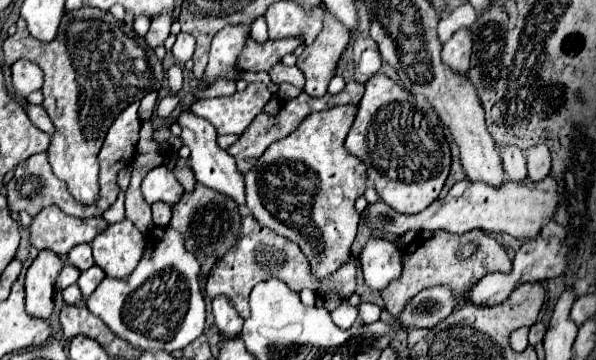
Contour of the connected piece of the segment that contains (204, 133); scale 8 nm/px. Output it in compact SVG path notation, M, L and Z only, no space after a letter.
M182 112L178 116L178 122L182 126L182 140L192 150L190 166L194 170L196 180L208 188L226 192L226 196L232 196L238 204L244 204L244 176L236 170L236 160L226 150L218 148L216 128L212 128L212 124L208 120L204 120L192 112Z

